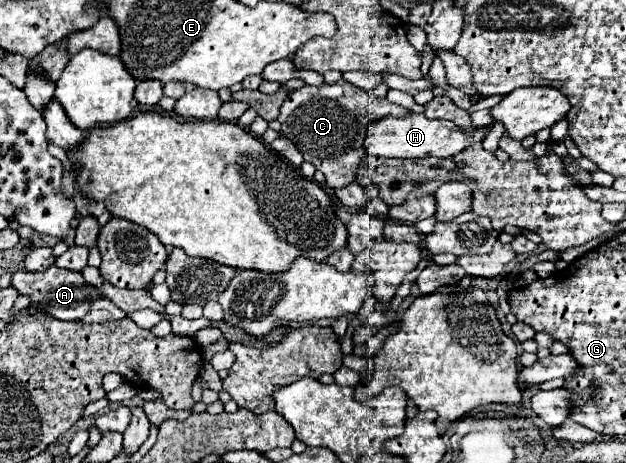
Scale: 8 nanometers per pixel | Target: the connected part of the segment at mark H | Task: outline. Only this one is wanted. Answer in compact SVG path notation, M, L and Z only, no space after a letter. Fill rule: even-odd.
M406 114L402 118L380 118L378 122L370 124L368 138L366 138L366 150L374 156L386 156L386 158L406 158L406 160L418 160L428 156L438 158L452 158L454 154L462 152L472 142L482 142L486 138L488 128L476 128L472 134L464 134L458 130L456 124L448 120L430 120L424 114Z

